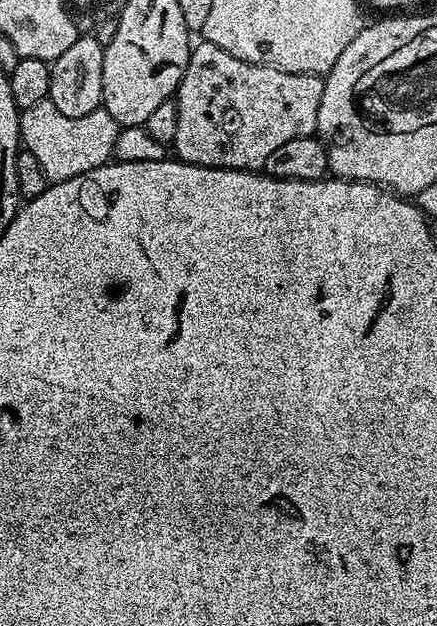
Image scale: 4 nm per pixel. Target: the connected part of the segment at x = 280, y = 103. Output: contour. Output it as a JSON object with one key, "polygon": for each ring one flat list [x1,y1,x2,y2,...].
{"polygon":[[199,40,191,47,185,76,173,99,177,108,177,136,173,154,180,162,205,168,262,171,265,160,288,140,310,138,315,134,317,108,321,108,323,78,318,74,281,72,261,64,237,60,225,48]]}

